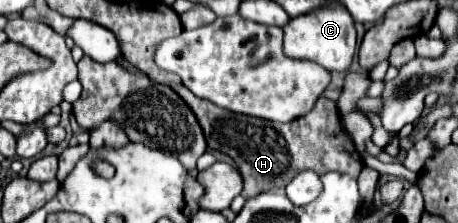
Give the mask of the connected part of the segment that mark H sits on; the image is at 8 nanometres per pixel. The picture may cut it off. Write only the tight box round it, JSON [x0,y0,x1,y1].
[171,83,365,197]

